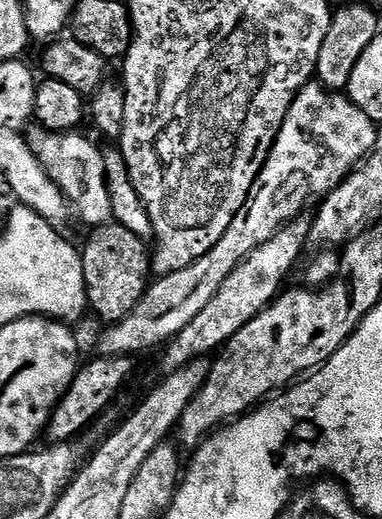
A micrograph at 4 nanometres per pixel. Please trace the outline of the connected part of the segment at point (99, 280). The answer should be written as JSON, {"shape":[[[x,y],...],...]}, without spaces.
{"shape":[[[116,221],[94,226],[88,233],[90,233],[89,240],[81,251],[83,277],[89,298],[88,310],[94,311],[102,319],[102,324],[118,323],[123,321],[123,317],[127,317],[127,313],[131,313],[131,309],[135,309],[135,305],[139,305],[146,287],[151,282],[151,251],[150,248],[145,248],[148,247],[146,240],[135,237],[131,229],[123,229],[123,225],[119,225]]]}

